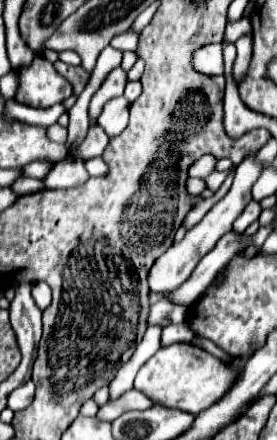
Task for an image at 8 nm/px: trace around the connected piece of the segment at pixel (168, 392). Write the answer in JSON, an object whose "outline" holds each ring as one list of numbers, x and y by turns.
{"outline":[[174,343,170,347,158,349,158,353,148,359,136,375,134,389,142,391,154,403,166,407,180,407,182,411,192,411,194,415,218,403,230,389,232,383,240,377,240,369,222,359,210,355,202,347,190,343]]}

